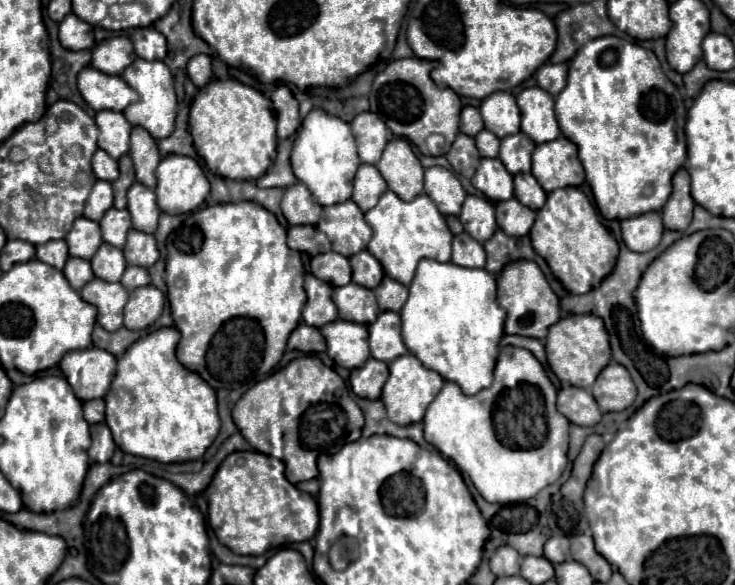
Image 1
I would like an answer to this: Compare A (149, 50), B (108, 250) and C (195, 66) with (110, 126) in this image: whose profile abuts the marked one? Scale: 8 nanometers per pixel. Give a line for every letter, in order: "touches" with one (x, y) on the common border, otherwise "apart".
A: apart
B: apart
C: apart

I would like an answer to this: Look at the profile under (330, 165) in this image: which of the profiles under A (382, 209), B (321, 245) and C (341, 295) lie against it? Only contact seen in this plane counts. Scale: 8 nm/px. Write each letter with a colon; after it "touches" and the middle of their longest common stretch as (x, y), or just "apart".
A: apart
B: apart
C: apart

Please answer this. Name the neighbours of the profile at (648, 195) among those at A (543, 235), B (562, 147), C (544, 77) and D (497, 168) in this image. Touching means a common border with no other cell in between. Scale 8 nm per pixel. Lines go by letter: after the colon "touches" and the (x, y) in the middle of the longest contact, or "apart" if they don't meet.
A: touches (596, 210)
B: touches (577, 154)
C: touches (566, 80)
D: apart

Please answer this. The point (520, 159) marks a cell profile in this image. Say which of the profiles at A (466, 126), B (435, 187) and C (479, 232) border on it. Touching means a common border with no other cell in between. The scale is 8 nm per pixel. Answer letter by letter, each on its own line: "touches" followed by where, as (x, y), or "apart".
A: apart
B: apart
C: apart

